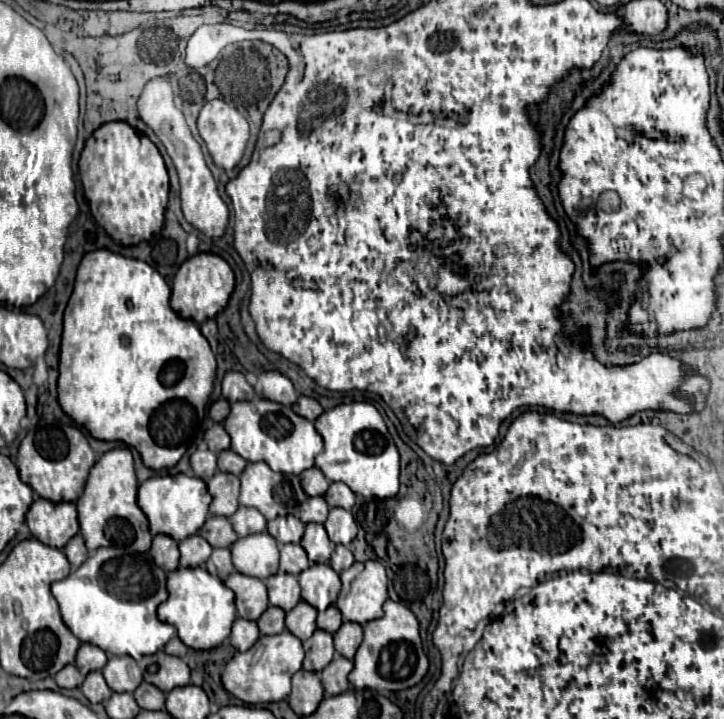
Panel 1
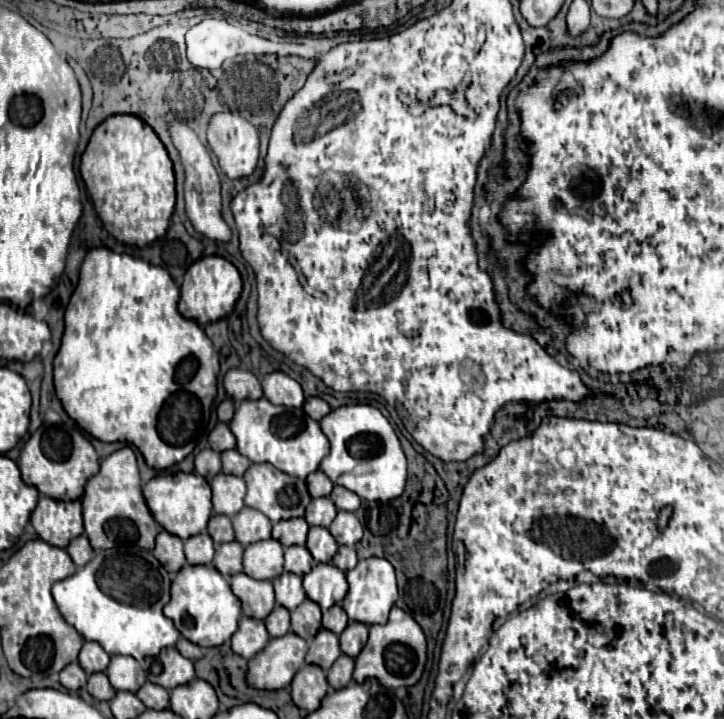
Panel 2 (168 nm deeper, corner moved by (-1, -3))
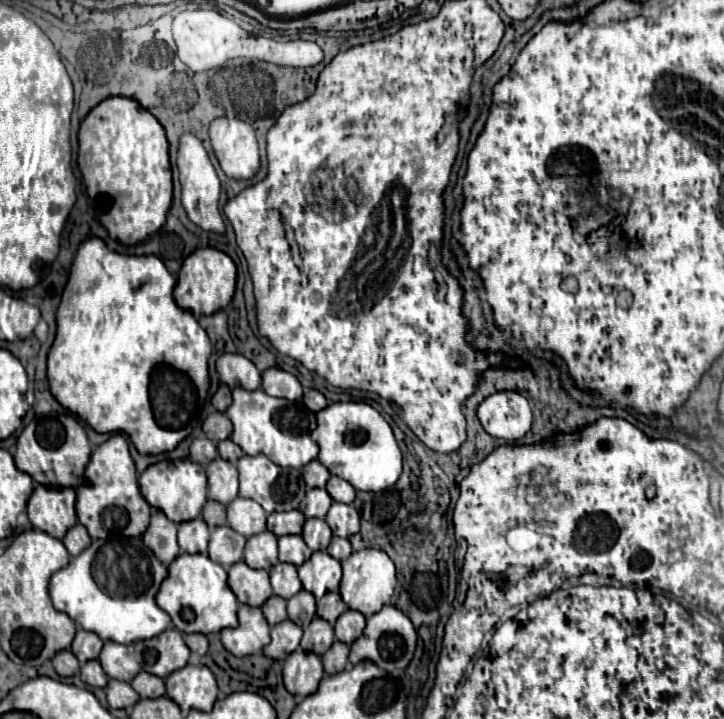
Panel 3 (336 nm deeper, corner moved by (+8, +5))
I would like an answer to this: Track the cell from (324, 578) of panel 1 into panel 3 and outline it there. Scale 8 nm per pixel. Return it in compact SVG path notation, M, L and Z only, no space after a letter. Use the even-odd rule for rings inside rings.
M317 551L299 567L299 579L305 591L321 599L329 591L339 591L341 565L329 553Z

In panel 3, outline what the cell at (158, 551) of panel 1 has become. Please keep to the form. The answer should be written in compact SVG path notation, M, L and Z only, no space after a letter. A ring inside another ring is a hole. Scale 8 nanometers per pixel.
M159 509L151 513L151 525L143 535L143 543L155 553L155 557L167 567L177 555L177 525L171 523Z

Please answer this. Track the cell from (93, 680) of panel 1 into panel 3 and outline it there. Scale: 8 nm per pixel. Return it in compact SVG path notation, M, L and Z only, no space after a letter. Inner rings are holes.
M87 661L83 667L81 667L81 681L85 681L89 687L105 687L109 677L105 675L105 671L101 669L99 661Z

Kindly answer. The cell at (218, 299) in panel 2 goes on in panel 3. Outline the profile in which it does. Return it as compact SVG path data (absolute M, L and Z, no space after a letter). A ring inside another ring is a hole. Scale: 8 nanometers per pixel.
M203 247L203 249L193 251L183 261L179 277L177 277L177 285L173 289L173 297L181 309L191 311L195 317L211 315L229 305L235 291L235 277L237 277L237 269L229 255L213 247Z

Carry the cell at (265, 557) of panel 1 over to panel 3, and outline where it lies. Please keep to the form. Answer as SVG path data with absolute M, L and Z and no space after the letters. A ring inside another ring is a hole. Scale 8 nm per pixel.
M269 531L251 535L245 543L245 553L243 561L251 569L271 569L271 563L279 563L277 559L277 537Z

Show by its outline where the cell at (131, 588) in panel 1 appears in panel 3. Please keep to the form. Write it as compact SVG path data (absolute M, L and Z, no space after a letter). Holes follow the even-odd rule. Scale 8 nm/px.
M95 539L67 567L51 575L49 595L55 609L67 613L81 629L97 633L103 641L131 645L157 637L171 627L171 617L155 603L155 595L165 577L165 565L161 565L141 539Z

